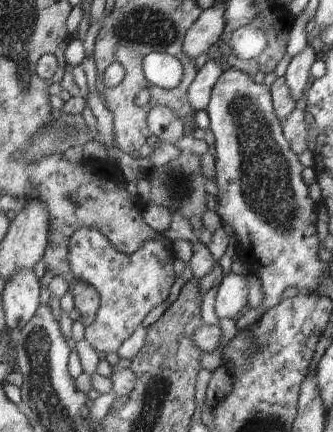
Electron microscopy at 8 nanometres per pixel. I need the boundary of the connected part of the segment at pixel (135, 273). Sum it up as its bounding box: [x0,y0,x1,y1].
[68,227,175,352]

